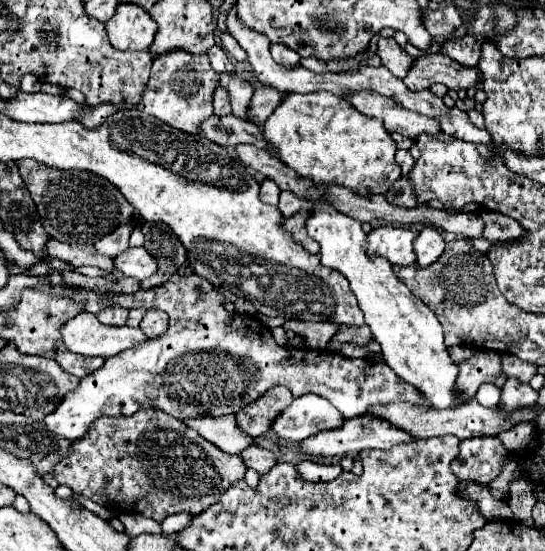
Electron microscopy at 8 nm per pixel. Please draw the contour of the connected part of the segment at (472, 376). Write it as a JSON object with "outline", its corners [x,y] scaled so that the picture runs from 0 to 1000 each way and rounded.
{"outline":[[[875,637],[872,648],[839,659],[842,688],[835,695],[835,710],[853,724],[872,721],[879,699],[905,695],[916,706],[927,699],[930,681],[919,673],[919,648],[912,637]]]}

